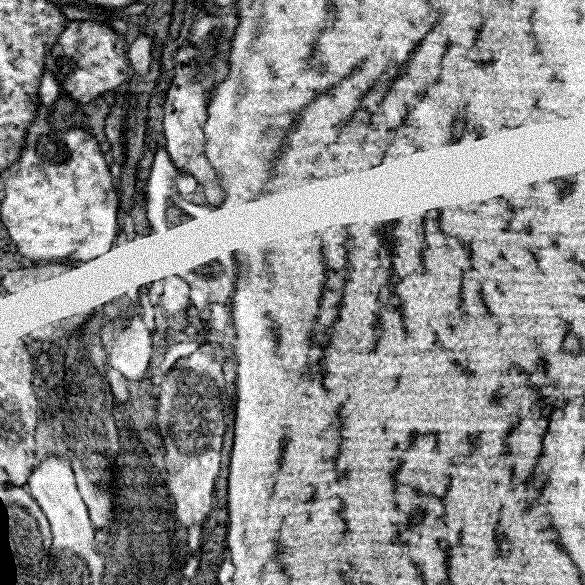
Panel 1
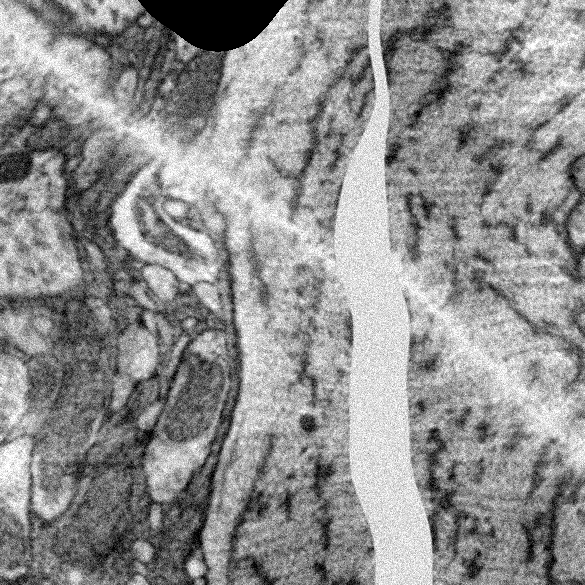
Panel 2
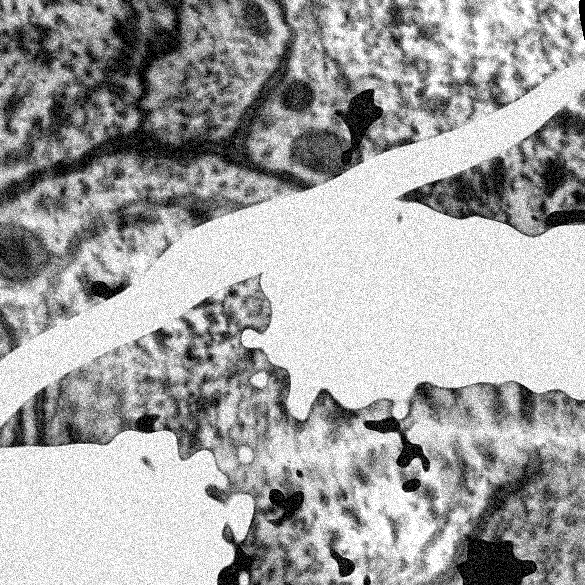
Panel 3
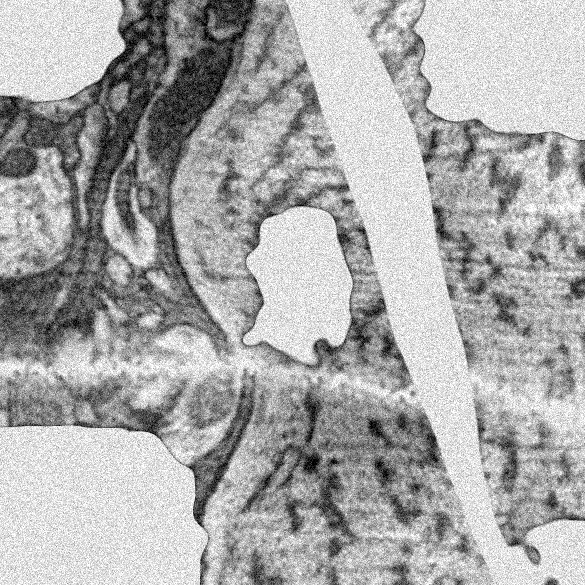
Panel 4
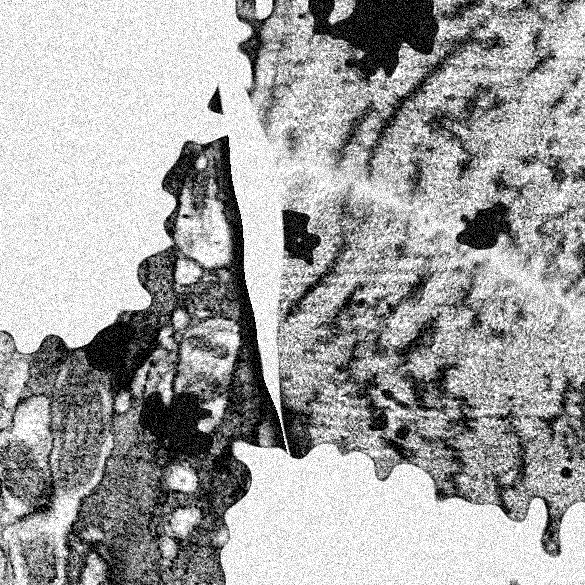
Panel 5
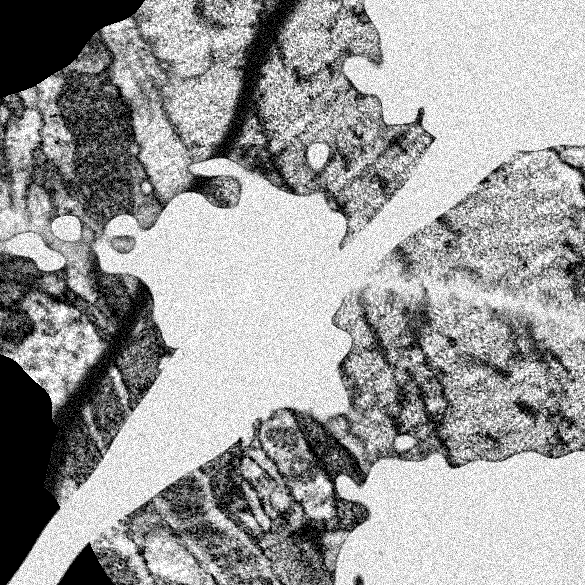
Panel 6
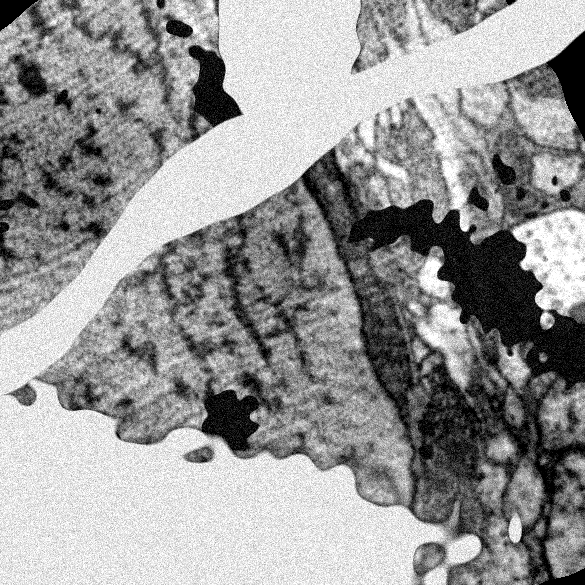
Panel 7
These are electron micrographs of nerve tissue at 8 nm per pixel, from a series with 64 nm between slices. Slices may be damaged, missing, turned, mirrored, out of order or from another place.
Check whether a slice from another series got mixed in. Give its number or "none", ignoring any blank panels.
3

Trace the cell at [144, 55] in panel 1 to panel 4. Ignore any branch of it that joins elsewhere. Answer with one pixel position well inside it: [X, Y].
[119, 92]

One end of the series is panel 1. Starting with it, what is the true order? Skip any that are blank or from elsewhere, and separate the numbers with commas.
1, 2, 4, 5, 6, 7

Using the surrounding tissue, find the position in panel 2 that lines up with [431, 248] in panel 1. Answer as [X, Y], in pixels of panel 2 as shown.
[418, 222]

